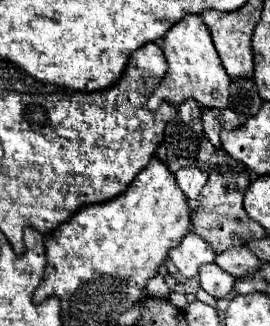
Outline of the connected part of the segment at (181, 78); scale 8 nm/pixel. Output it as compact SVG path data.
M184 16L184 20L180 20L168 30L168 34L160 42L160 48L168 60L168 72L164 76L164 82L160 82L160 86L148 100L150 112L156 112L162 102L172 102L174 106L180 106L188 98L196 100L202 108L228 108L230 78L224 72L224 66L220 64L218 52L208 36L208 28L204 28L200 16Z

